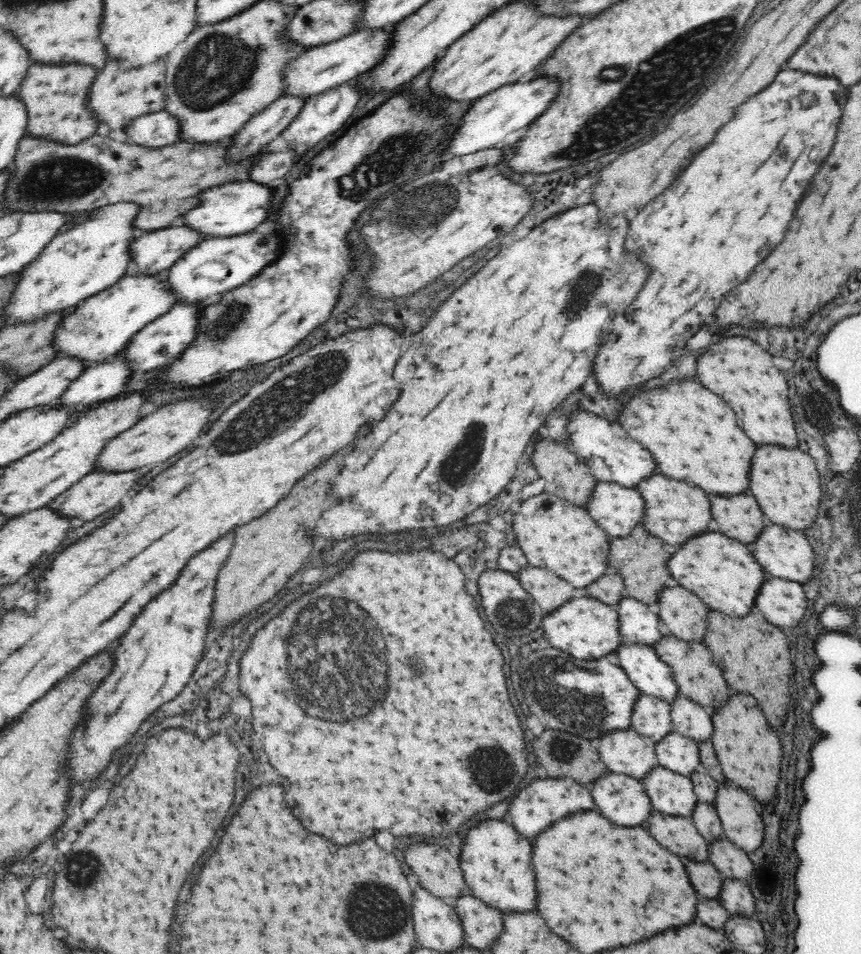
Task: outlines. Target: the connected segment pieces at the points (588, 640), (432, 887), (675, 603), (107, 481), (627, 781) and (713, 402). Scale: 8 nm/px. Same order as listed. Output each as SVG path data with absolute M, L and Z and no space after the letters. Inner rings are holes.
M574 598L558 606L552 614L545 614L540 626L543 628L543 642L546 646L572 654L578 660L596 660L600 657L610 657L611 653L621 644L618 632L616 609L608 604L602 604L594 598Z
M412 844L404 852L406 864L418 877L418 884L432 895L453 901L466 888L458 858L436 844ZM454 870L454 882L452 882Z
M665 585L658 592L658 620L667 634L685 641L702 641L708 608L686 588Z
M138 472L125 473L88 473L84 479L74 484L67 492L64 492L52 500L48 508L54 510L59 516L69 518L69 520L92 520L104 512L108 512L110 508L116 508L120 504L120 500L128 494L128 490L136 484L138 480Z
M606 772L587 786L602 816L620 826L642 826L654 810L636 777Z
M694 380L662 384L650 392L632 396L618 416L618 424L630 438L650 450L664 476L694 482L710 494L730 496L748 490L750 460L756 450L756 444L736 422L732 408Z

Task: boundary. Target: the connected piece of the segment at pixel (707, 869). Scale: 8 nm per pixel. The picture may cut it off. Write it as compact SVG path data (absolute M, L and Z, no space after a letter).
M685 858L683 859L683 865L686 873L688 873L690 885L694 887L699 898L716 899L718 897L724 877L712 863L692 861Z

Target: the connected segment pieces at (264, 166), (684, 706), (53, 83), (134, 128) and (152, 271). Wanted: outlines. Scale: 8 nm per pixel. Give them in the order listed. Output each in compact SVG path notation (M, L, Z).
M276 146L266 152L276 152L276 154L264 154L254 166L251 166L248 180L264 184L269 180L282 178L284 174L288 174L288 166L294 166L296 160L294 151Z
M684 696L670 702L670 719L674 732L695 741L706 741L712 734L710 710Z
M66 64L60 66L31 65L26 77L16 90L16 97L24 103L28 117L25 137L48 139L58 144L76 145L82 140L96 135L96 119L88 111L86 94L96 76L92 66Z
M164 108L131 120L123 130L127 144L148 149L174 145L180 135L178 119L164 111Z
M176 223L160 230L142 232L130 244L130 264L126 275L163 275L203 239L190 227Z

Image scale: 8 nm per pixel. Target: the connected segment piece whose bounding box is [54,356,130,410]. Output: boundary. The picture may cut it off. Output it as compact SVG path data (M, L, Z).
M115 356L103 363L94 364L70 382L70 386L62 392L54 407L62 409L88 408L94 402L102 402L124 390L130 369L124 359Z

